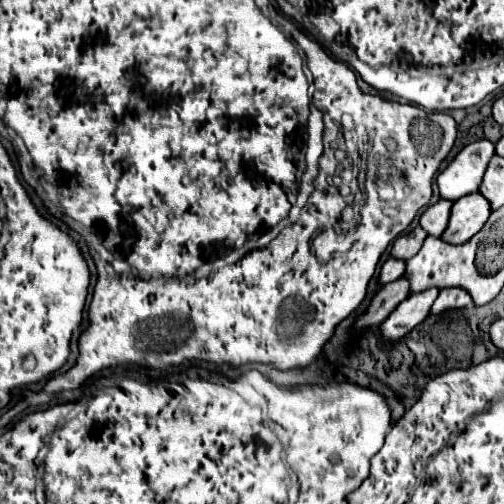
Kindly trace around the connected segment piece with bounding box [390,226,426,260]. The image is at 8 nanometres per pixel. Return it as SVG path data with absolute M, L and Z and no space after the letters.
M416 226L412 232L396 238L394 246L392 246L392 258L398 258L398 260L408 260L412 256L418 254L418 250L422 248L422 242L424 242L426 234L420 226Z

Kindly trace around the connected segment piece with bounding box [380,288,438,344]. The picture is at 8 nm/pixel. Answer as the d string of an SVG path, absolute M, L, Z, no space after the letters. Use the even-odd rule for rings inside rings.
M426 290L422 294L410 296L402 300L396 310L380 324L380 336L392 344L392 340L402 340L414 326L418 326L426 316L436 300L438 290Z

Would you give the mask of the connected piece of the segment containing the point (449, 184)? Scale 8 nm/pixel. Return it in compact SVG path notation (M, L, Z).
M478 140L460 150L458 156L446 166L446 170L440 172L436 180L440 188L440 198L454 202L462 196L478 192L492 156L494 144L488 140Z

